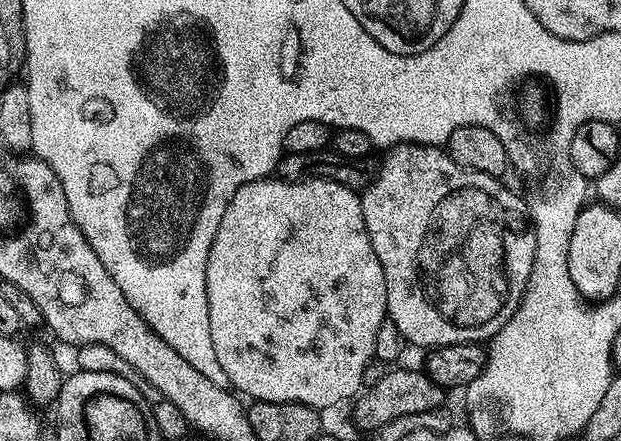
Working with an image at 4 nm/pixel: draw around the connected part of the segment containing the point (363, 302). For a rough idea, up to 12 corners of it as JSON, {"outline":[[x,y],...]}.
{"outline":[[247,182],[205,284],[256,402],[364,389],[385,272],[356,191]]}

